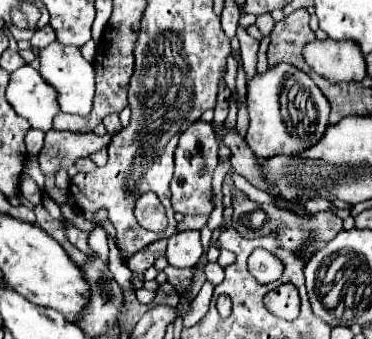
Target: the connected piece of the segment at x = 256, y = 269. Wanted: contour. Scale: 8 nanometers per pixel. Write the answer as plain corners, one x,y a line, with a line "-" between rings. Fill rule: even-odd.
257,249
249,257
249,271
259,283
273,283
283,273
283,265
279,259
269,255
269,251

